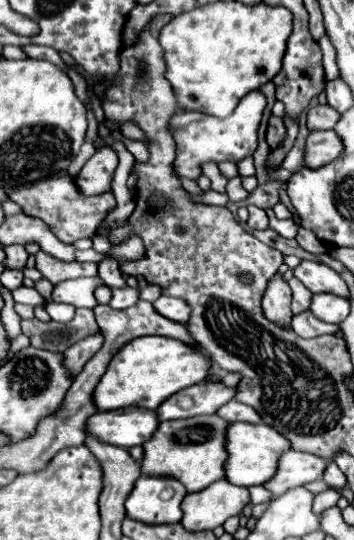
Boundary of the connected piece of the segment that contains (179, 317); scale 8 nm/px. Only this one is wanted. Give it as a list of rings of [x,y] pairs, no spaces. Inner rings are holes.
[[[162,295],[160,299],[156,299],[154,307],[156,307],[156,311],[160,311],[160,315],[164,315],[172,321],[180,321],[180,323],[186,323],[188,315],[192,311],[192,307],[188,307],[188,303],[184,303],[184,299],[176,299],[176,297],[168,297],[168,295]]]

